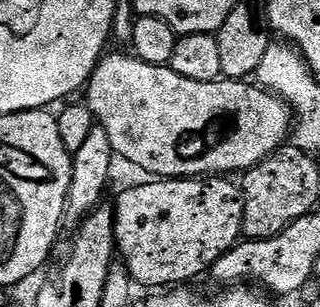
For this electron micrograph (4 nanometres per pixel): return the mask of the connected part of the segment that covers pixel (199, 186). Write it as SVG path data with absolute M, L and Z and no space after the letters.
M155 178L152 184L139 184L136 188L127 188L113 201L115 209L115 247L121 263L126 266L136 285L144 284L147 290L163 290L168 286L183 286L194 276L206 273L225 253L240 243L243 236L243 190L238 183L231 178Z

